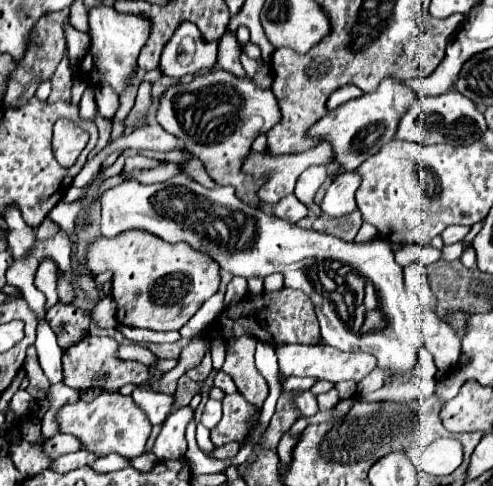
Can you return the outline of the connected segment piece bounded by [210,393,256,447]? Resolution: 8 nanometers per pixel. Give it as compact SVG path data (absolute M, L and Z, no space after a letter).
M240 393L226 395L222 399L222 419L220 423L210 431L210 439L216 447L226 445L230 441L242 441L248 431L248 421L256 413L256 407L246 403L246 399Z

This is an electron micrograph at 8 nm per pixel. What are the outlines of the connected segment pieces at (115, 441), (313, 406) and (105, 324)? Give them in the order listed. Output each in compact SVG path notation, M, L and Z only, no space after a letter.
M100 393L90 403L78 399L76 403L62 405L56 413L56 423L58 433L74 435L82 443L82 449L94 453L96 457L104 457L108 453L118 453L126 459L138 457L144 453L146 439L152 431L146 413L134 403L130 395L124 397L120 393Z
M304 391L302 395L298 395L298 397L296 397L296 405L298 405L298 409L302 411L302 415L306 415L306 417L318 413L316 397L314 397L310 391Z
M115 302L98 303L98 307L90 313L90 317L98 323L98 327L108 329L108 327L116 327L118 321L116 318L117 304Z

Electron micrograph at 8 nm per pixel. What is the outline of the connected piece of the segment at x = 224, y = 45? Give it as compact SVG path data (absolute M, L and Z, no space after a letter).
M224 33L222 39L220 39L220 47L218 47L218 65L224 71L230 71L232 75L238 75L240 79L244 79L248 75L242 69L242 65L238 61L238 55L240 55L240 45L236 41L236 35L234 33Z

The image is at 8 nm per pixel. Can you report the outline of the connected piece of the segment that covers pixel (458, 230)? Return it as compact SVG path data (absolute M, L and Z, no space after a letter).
M450 225L446 227L446 231L442 231L442 241L444 245L452 245L452 243L458 243L466 237L466 233L470 231L470 227L464 227L464 225Z

